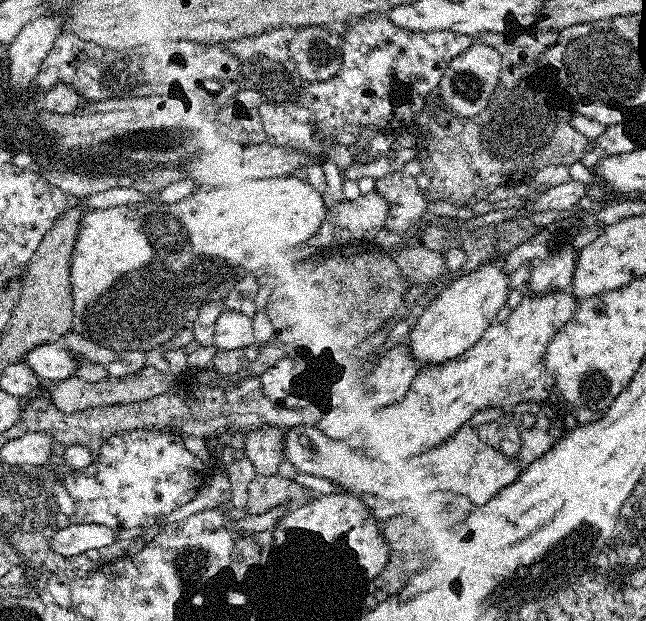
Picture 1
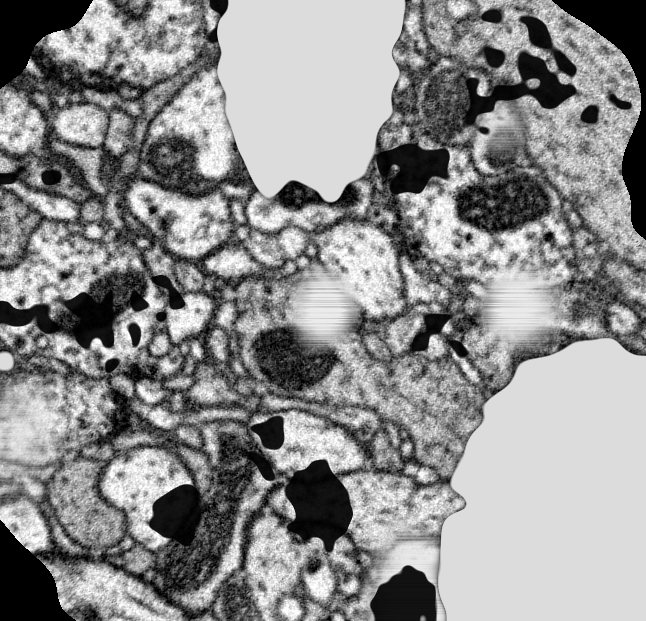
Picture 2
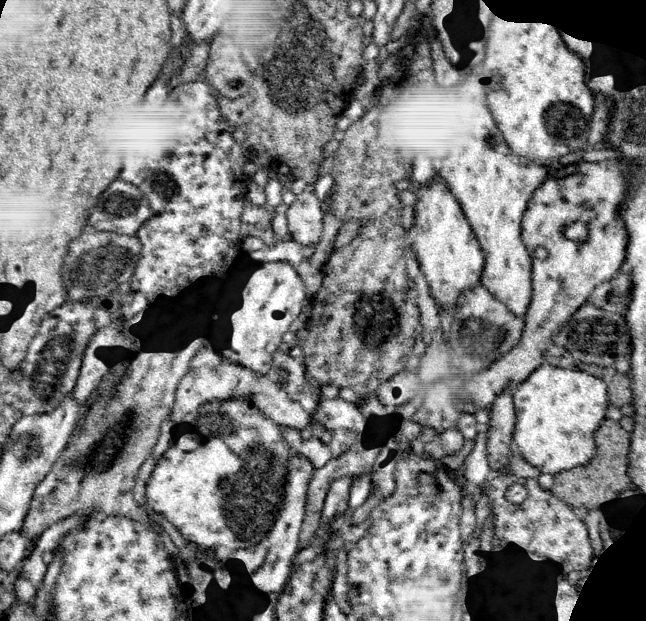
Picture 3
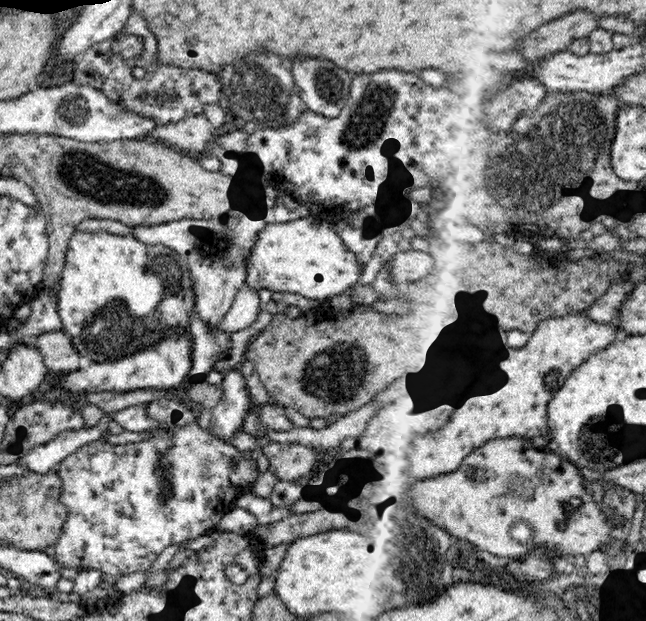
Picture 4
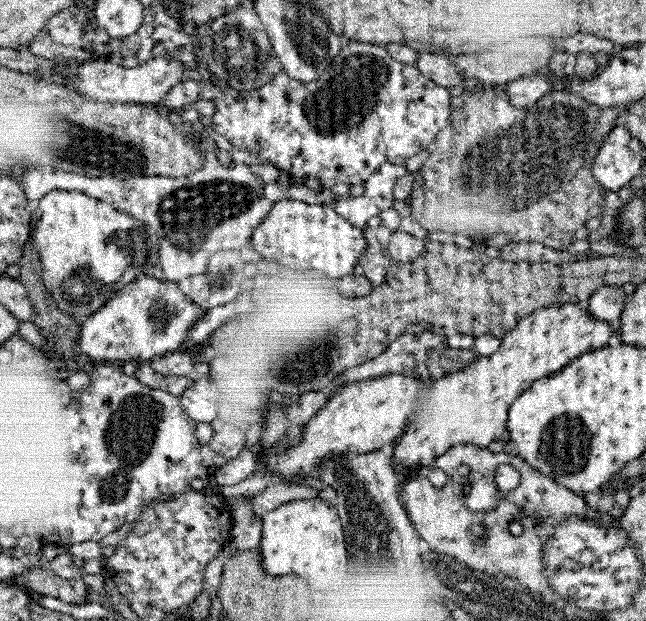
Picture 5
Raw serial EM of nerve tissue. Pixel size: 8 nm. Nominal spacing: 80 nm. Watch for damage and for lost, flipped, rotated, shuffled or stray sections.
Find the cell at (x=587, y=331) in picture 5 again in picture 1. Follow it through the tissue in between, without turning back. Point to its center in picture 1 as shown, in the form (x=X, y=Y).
(x=507, y=368)

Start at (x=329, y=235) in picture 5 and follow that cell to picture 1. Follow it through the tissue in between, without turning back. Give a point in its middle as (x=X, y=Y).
(x=141, y=271)

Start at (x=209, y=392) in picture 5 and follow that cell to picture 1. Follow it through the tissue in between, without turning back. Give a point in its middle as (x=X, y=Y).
(x=234, y=330)

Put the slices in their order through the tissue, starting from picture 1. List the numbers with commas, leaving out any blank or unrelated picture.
1, 3, 4, 2, 5

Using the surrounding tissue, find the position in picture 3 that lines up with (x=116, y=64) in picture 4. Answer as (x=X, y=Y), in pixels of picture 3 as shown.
(x=4, y=389)

